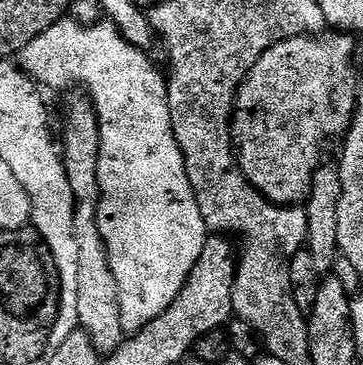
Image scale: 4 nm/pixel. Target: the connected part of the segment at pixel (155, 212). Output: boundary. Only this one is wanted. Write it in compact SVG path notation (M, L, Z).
M64 19L58 21L49 31L37 35L29 47L21 50L17 58L17 64L32 77L39 85L44 85L47 89L67 89L70 90L71 84L75 87L82 87L86 96L90 97L95 105L95 110L99 116L99 230L103 236L103 241L107 245L107 254L113 267L113 275L117 279L119 287L119 298L121 299L122 323L124 334L140 333L153 319L157 319L177 299L177 295L185 287L193 267L199 262L201 251L205 247L209 236L209 230L205 219L201 219L201 207L197 207L197 199L193 187L189 183L189 175L185 171L185 159L177 139L173 135L173 123L169 115L169 95L167 94L167 77L146 57L147 53L142 48L131 45L123 37L119 27L112 24L110 20L103 19L100 25L82 25L79 21Z

